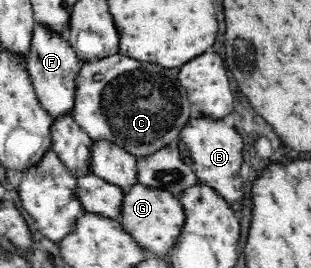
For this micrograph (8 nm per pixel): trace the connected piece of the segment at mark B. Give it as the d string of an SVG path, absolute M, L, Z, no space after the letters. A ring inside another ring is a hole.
M191 116L178 133L174 146L186 165L191 166L199 181L216 188L220 195L230 203L242 197L242 178L240 167L243 160L242 136L238 130L228 127L222 118Z

